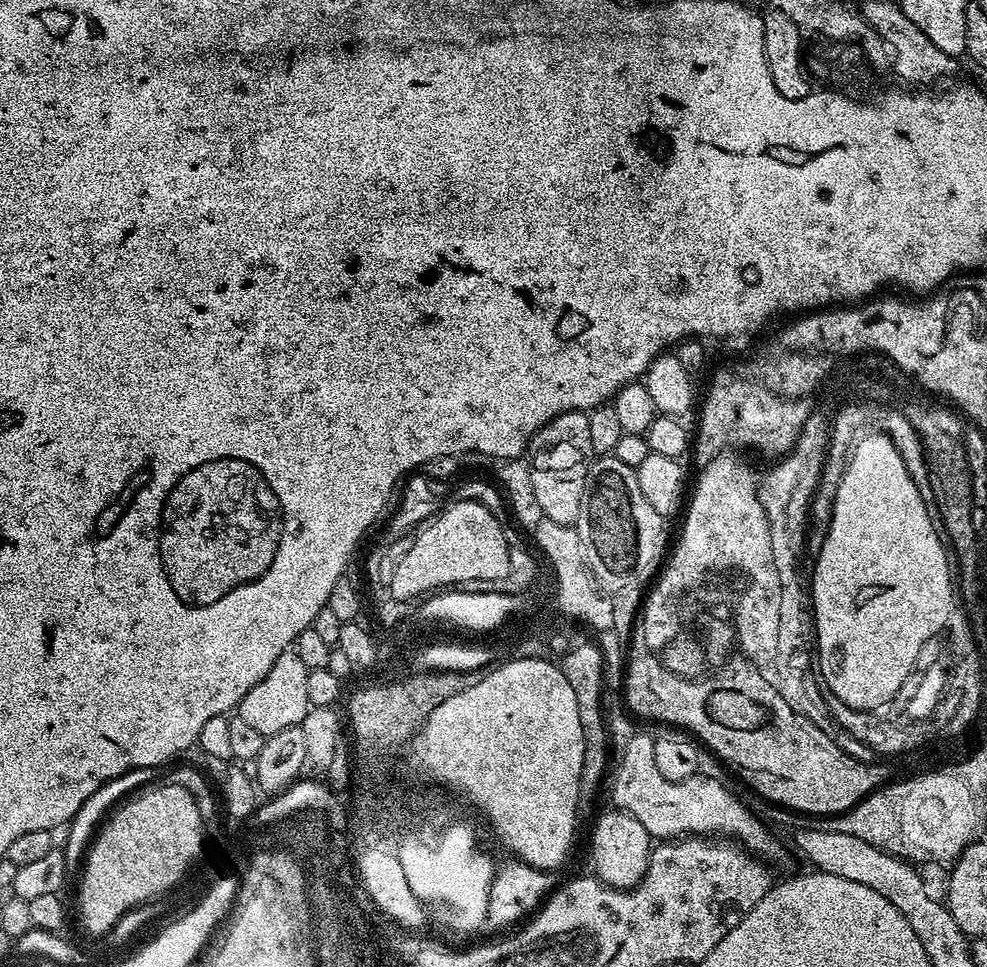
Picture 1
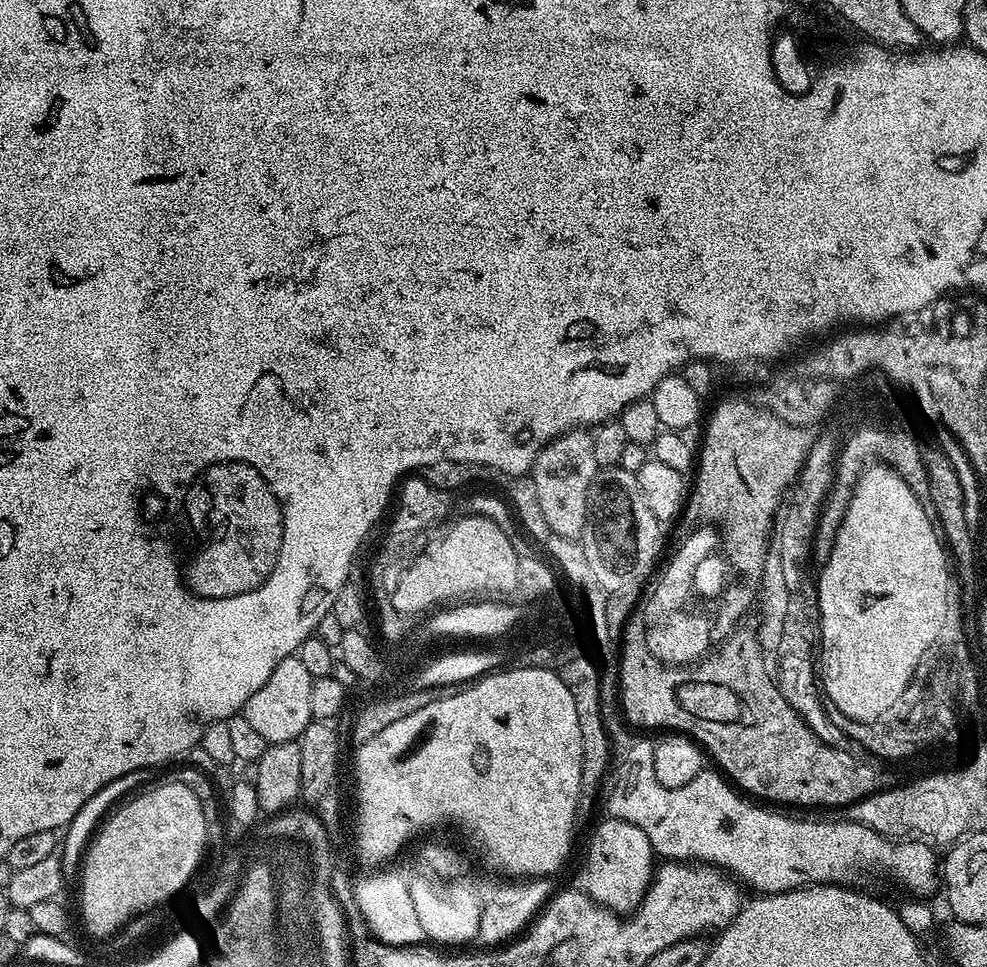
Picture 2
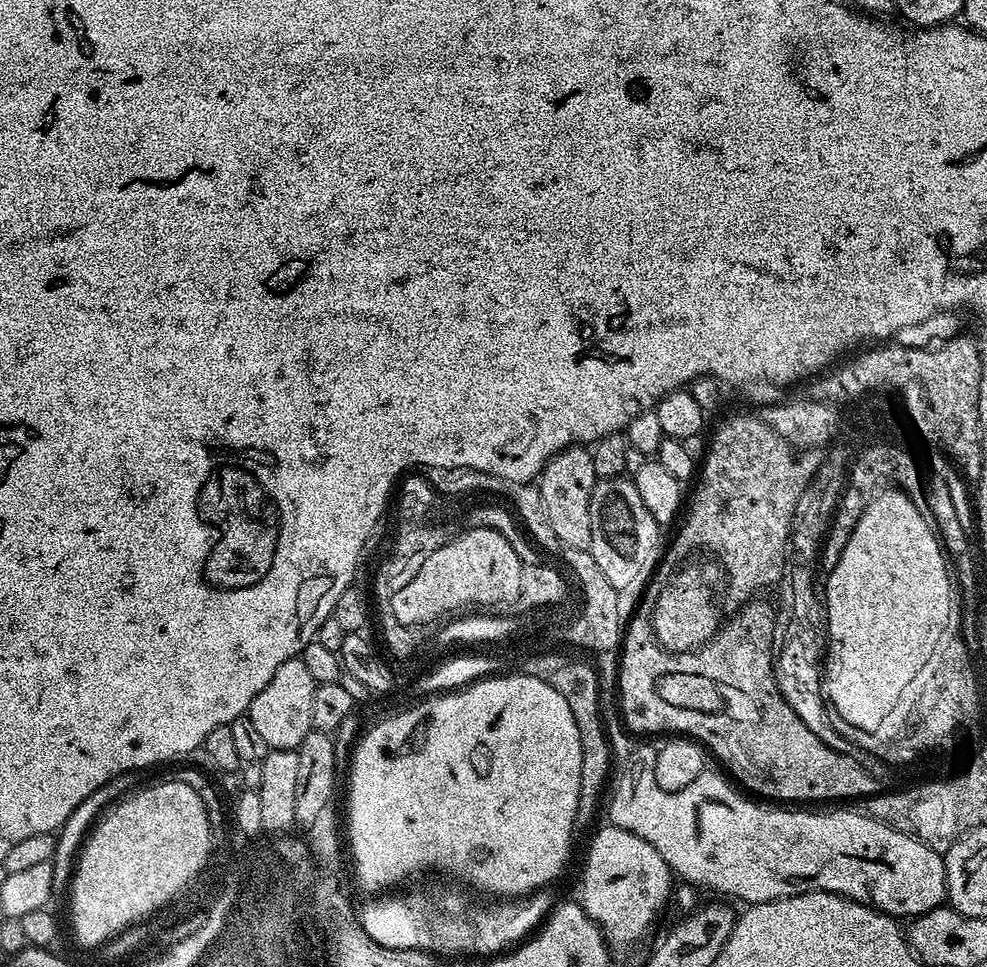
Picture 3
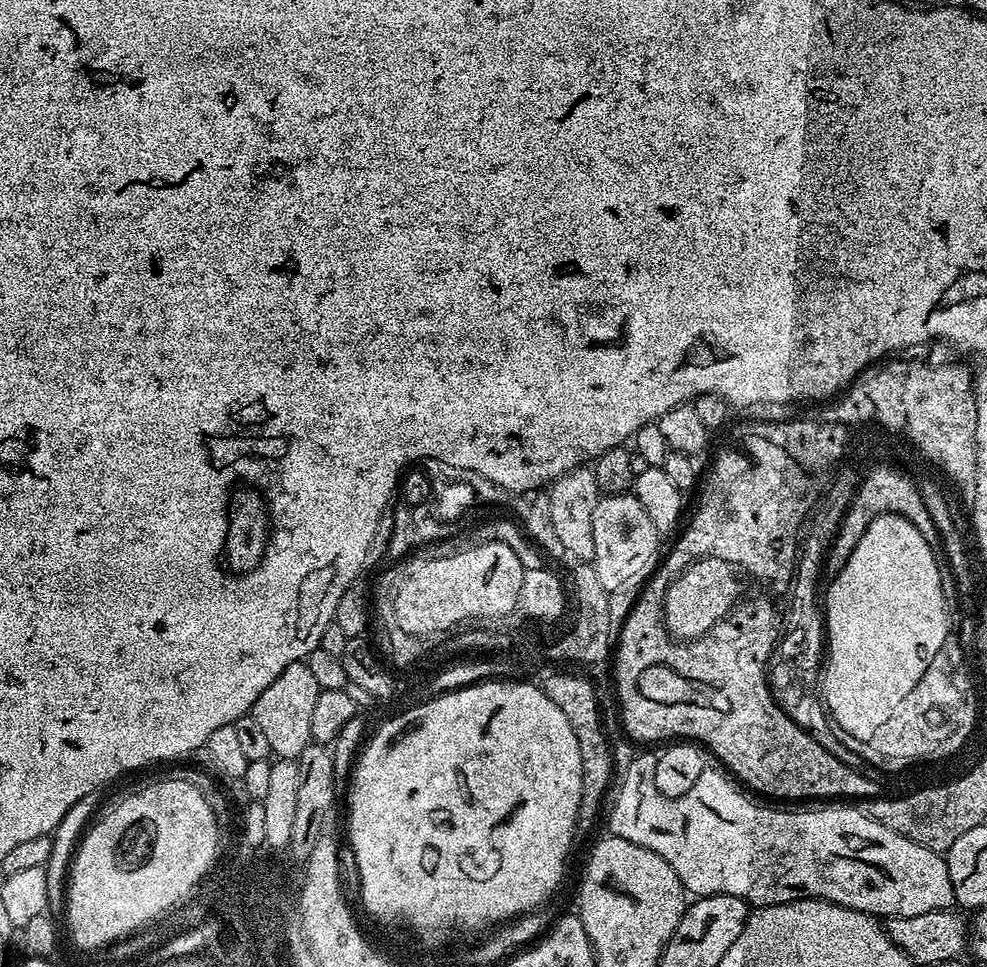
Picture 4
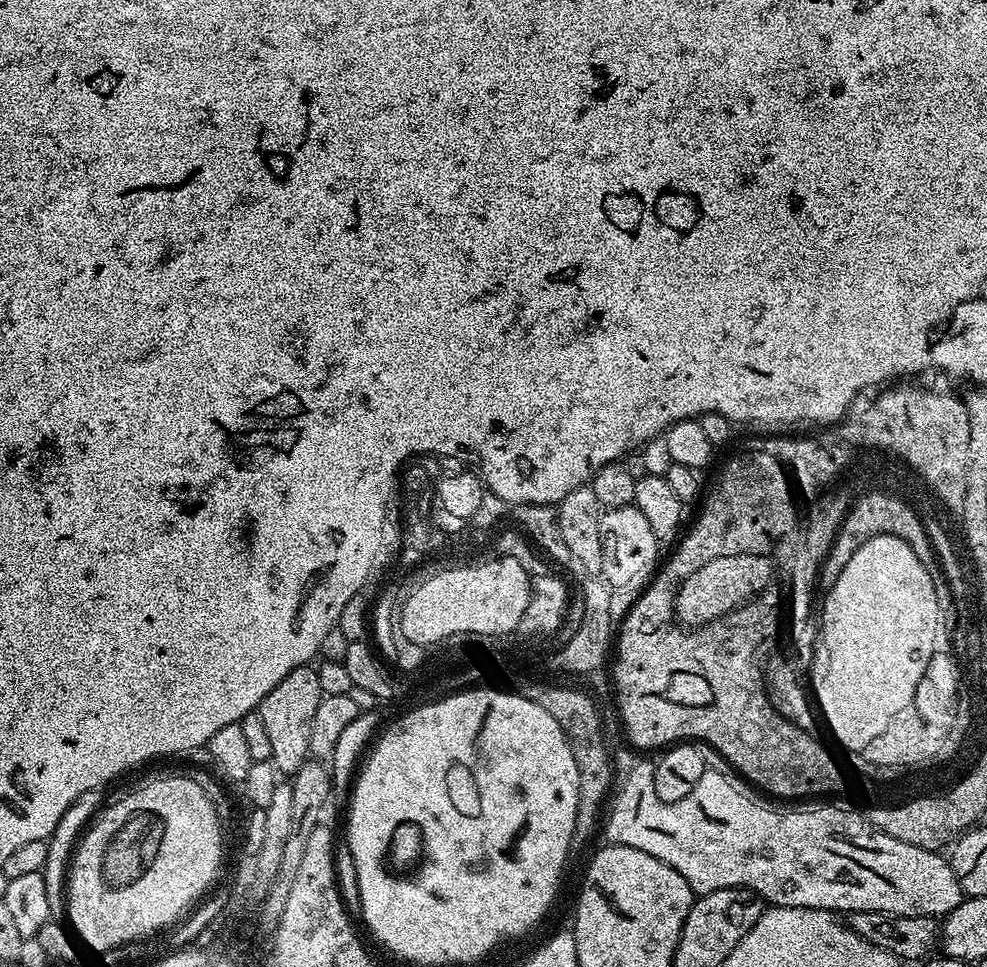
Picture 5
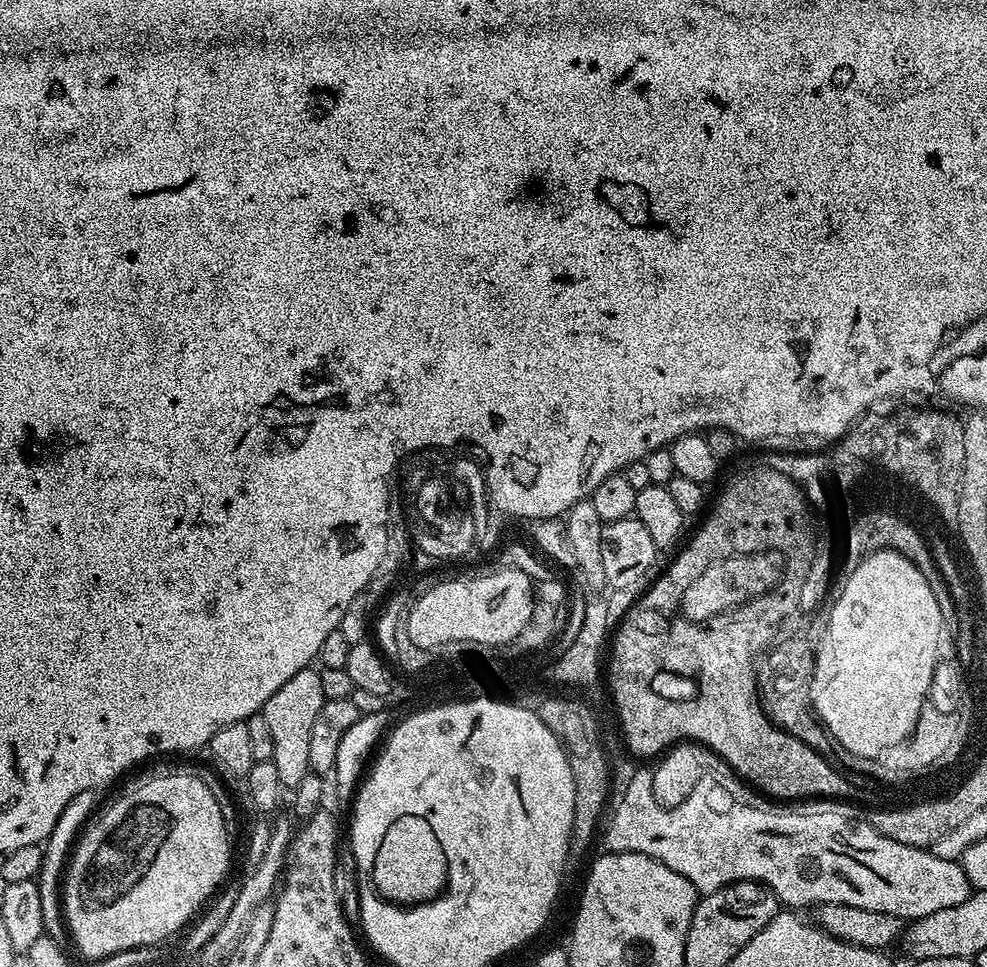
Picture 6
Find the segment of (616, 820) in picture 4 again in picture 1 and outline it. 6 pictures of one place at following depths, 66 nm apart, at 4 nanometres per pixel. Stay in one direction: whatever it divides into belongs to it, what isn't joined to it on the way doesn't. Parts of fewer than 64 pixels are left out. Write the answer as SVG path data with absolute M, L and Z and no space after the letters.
M636 734L630 738L626 748L619 753L620 765L612 780L612 800L617 809L629 812L642 826L646 826L649 836L657 841L674 840L686 836L705 838L727 838L743 846L747 851L772 862L780 852L776 836L731 792L723 788L712 776L697 774L670 782L658 774L654 762L654 739L651 735Z

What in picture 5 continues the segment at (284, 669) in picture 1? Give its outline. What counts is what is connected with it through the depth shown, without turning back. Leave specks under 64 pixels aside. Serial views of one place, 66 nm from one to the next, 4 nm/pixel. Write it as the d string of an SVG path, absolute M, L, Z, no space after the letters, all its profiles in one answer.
M305 666L290 670L261 702L258 711L270 738L271 764L277 773L295 774L310 759L310 722L314 722L321 695L315 667Z

